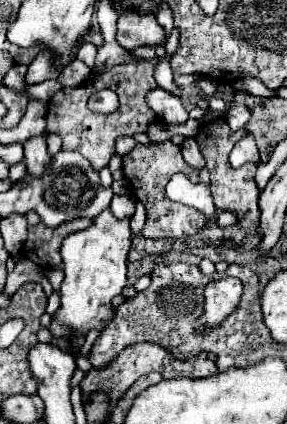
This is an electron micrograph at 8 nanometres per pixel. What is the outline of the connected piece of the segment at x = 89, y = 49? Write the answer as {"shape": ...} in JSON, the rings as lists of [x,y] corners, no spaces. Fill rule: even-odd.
{"shape":[[[85,43],[80,50],[77,52],[77,58],[82,60],[88,67],[94,65],[96,58],[97,48],[92,43]]]}

